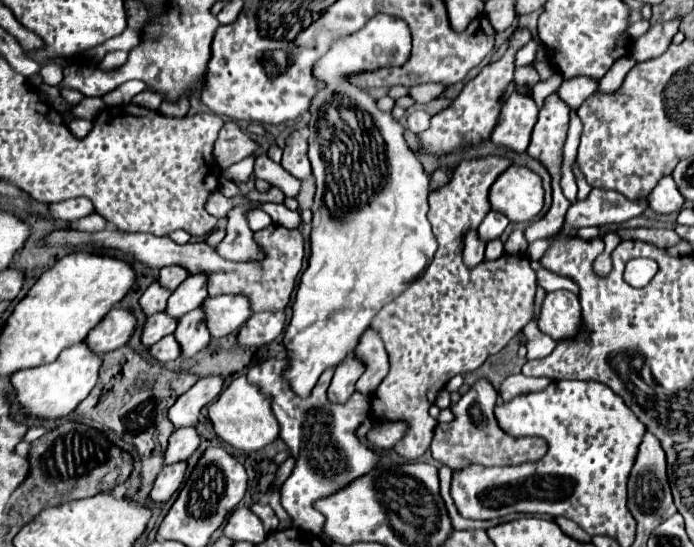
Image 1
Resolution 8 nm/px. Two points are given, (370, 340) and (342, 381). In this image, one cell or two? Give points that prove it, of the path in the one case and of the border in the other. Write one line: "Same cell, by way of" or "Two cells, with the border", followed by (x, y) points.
Two cells, with the border (353, 354), (365, 365), (365, 371), (356, 383), (357, 390)

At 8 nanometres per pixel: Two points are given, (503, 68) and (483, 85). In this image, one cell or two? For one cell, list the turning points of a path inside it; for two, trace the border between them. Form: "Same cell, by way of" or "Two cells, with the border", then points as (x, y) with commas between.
Same cell, by way of (491, 77)

